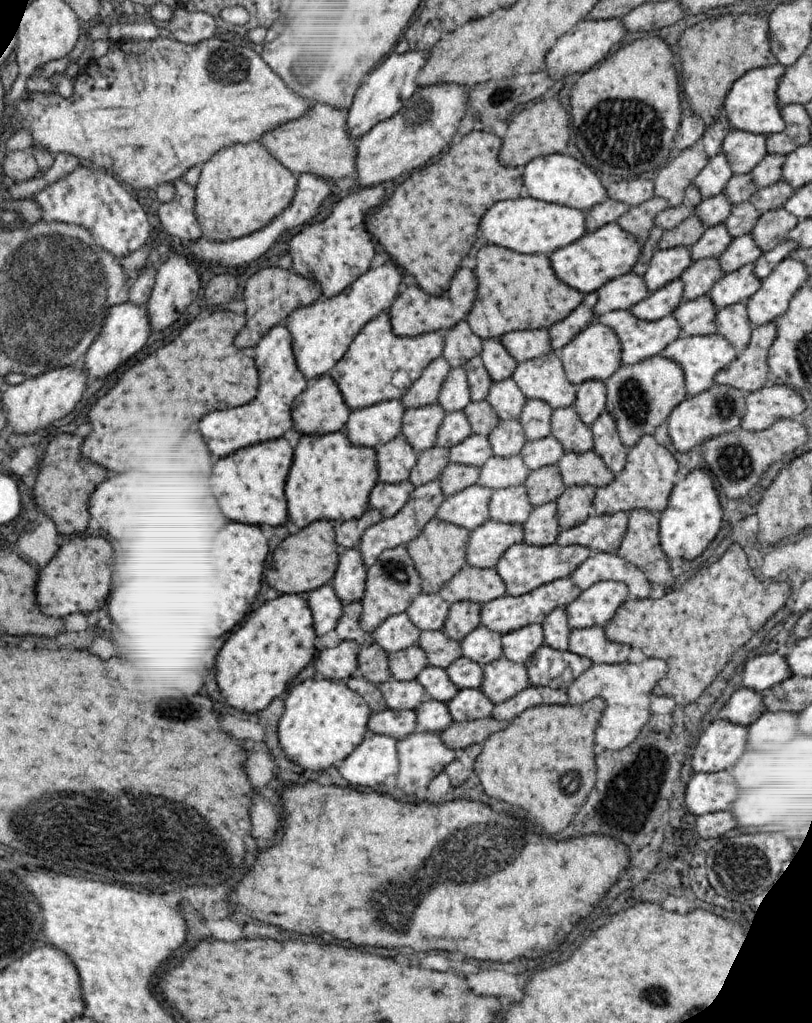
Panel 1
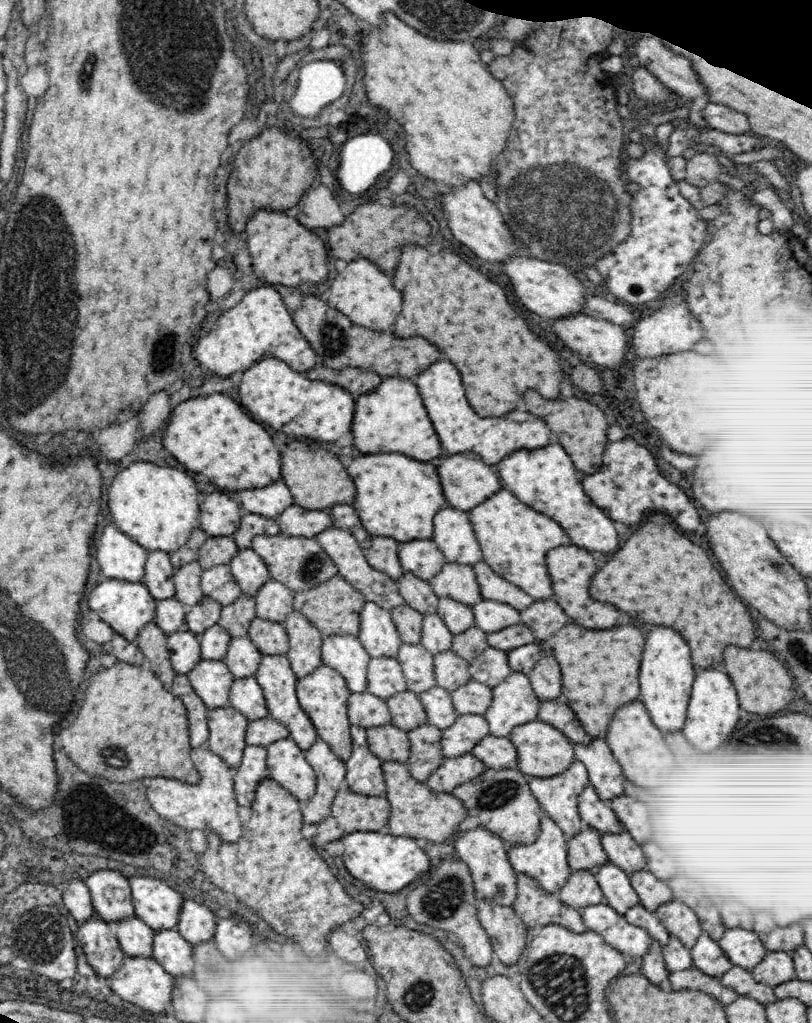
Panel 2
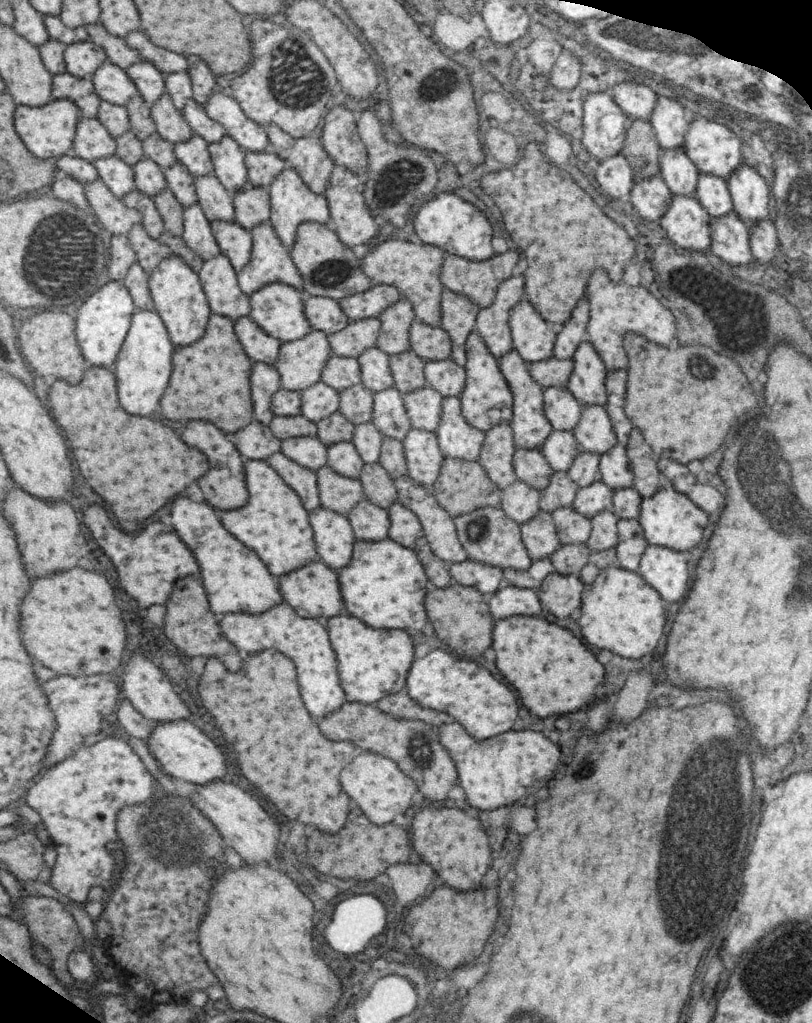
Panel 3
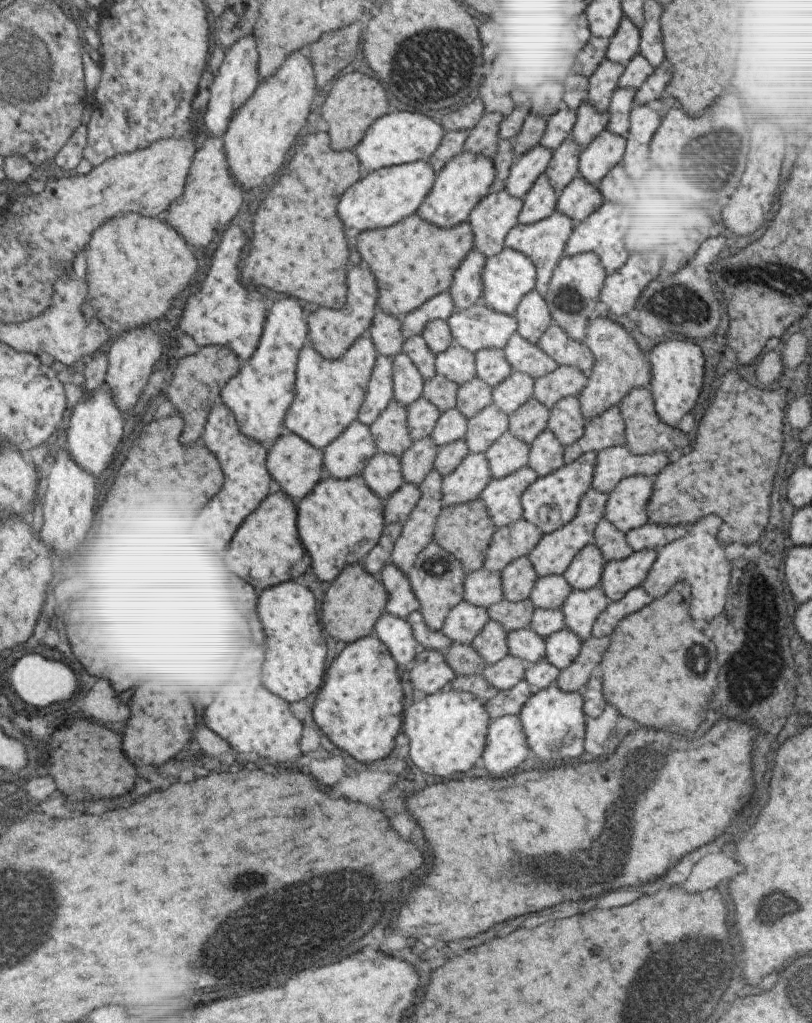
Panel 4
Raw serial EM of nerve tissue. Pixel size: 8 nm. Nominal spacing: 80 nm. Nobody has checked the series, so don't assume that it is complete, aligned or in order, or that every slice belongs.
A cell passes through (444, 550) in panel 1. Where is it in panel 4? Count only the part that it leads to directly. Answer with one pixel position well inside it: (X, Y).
(465, 530)

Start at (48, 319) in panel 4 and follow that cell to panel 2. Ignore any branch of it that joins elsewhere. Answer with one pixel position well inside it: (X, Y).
(670, 330)

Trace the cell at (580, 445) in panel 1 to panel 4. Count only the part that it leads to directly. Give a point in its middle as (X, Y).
(524, 356)

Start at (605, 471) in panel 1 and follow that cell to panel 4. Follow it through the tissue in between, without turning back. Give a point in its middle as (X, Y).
(564, 382)

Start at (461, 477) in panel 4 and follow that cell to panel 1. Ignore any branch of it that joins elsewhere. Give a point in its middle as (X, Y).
(468, 509)

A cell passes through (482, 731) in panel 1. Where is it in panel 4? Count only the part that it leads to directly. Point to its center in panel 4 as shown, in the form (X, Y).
(573, 677)

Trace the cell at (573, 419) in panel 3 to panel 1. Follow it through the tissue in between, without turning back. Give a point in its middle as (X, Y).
(518, 646)

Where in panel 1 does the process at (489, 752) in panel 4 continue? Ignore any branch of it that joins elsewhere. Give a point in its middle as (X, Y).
(374, 759)

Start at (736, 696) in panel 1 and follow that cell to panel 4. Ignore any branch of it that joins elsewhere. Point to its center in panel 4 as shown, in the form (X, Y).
(809, 526)

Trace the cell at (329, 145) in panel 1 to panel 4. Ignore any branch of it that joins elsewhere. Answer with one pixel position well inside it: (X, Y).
(211, 200)

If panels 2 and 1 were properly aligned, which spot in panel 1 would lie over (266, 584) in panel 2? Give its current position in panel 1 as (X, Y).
(401, 618)

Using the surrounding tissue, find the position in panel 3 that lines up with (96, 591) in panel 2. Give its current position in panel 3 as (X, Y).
(695, 530)

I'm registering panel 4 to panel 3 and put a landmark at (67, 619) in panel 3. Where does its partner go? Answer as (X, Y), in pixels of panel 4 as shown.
(139, 272)

